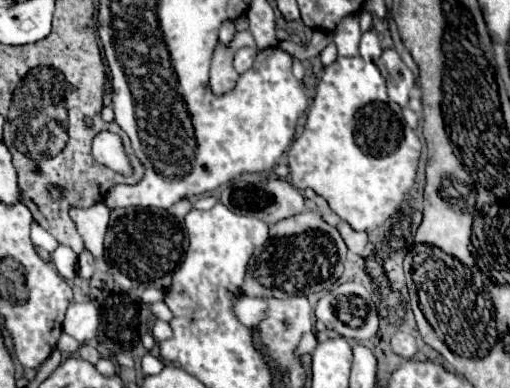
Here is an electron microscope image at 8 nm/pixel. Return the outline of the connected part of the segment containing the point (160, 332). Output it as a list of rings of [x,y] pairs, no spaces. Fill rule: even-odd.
[[[155,321],[153,323],[153,337],[157,339],[157,341],[165,341],[165,339],[171,339],[173,337],[173,329],[169,327],[169,323],[165,323],[165,321]]]

